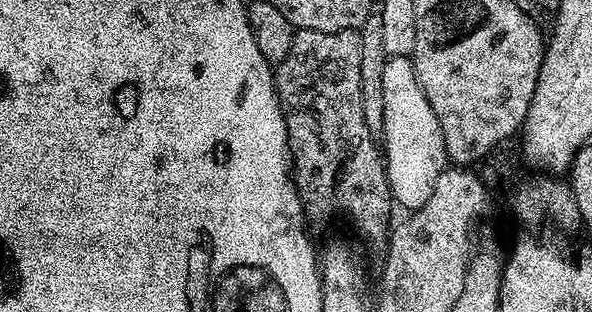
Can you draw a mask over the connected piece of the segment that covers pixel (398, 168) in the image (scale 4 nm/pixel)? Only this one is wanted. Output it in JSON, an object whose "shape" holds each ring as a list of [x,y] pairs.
{"shape":[[[397,55],[390,56],[381,73],[381,85],[385,92],[381,151],[385,156],[387,184],[391,186],[392,200],[412,212],[429,201],[437,177],[448,166],[445,141],[441,125],[437,125],[437,113],[433,113],[417,81],[414,66],[397,67]]]}

